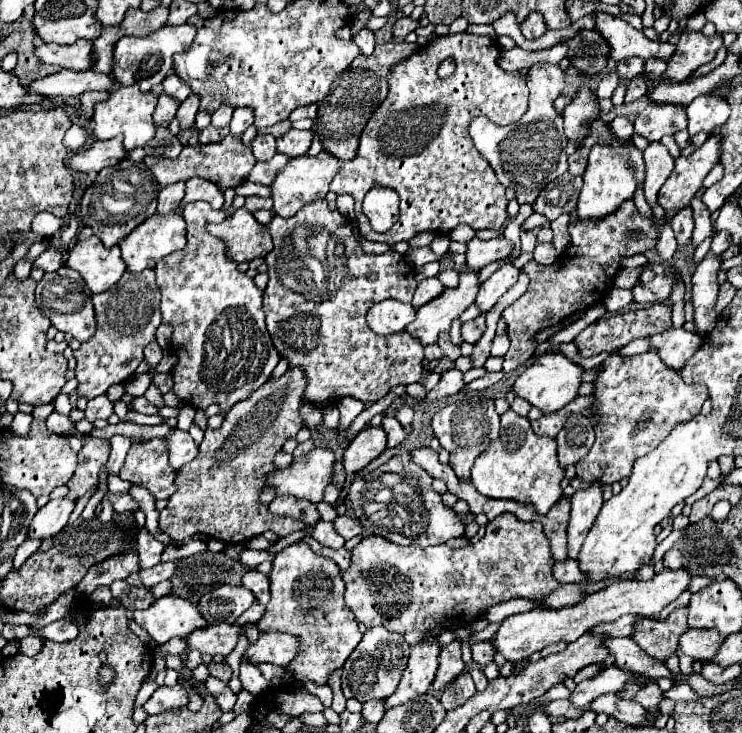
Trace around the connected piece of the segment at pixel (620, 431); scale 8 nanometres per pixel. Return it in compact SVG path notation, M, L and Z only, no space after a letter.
M612 354L600 364L600 376L594 384L594 394L598 398L594 408L600 412L600 422L596 426L594 446L588 456L576 464L576 476L588 482L600 480L604 484L628 478L634 462L652 452L670 434L674 424L694 418L708 398L706 386L694 386L692 390L682 382L680 374L666 368L656 354L630 358Z

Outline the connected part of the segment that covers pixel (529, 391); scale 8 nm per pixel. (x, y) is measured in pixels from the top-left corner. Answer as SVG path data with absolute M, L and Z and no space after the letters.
M548 352L548 354L540 356L532 366L528 366L516 378L514 392L516 392L516 396L520 396L526 402L530 402L532 406L536 406L542 414L550 414L550 412L562 410L564 406L568 406L578 396L578 390L580 390L580 384L582 384L582 372L584 372L584 368L574 364L564 354Z

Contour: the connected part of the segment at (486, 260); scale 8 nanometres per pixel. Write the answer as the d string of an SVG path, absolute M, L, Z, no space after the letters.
M504 236L500 238L492 238L492 240L480 240L480 238L472 238L468 242L468 250L466 250L466 264L472 270L482 270L484 266L506 258L512 252L512 242L508 242Z

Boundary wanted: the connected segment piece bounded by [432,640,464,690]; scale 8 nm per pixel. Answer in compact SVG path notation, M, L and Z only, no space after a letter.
M454 640L448 646L444 646L440 652L440 666L438 666L436 678L432 682L432 688L442 690L456 676L460 676L462 670L464 670L464 662L462 662L462 654L460 654L460 640Z

